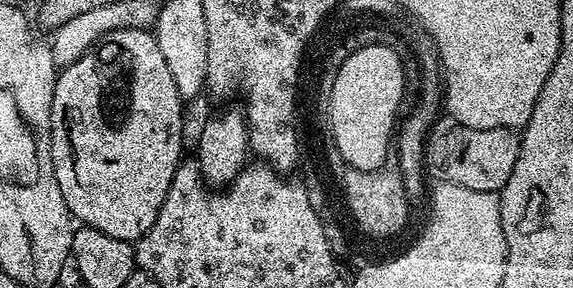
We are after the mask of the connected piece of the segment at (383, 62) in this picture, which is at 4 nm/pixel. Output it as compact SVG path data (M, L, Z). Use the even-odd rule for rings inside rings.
M375 42L365 45L352 52L344 63L337 69L337 77L333 83L331 100L328 101L327 112L330 115L330 124L333 141L348 168L356 167L362 171L372 171L384 166L388 162L387 150L391 147L391 134L396 134L397 119L395 114L403 102L404 78L401 61L397 53L385 44Z

